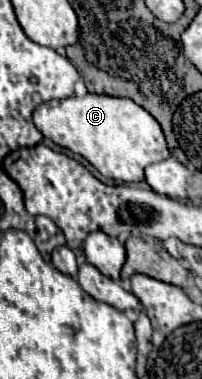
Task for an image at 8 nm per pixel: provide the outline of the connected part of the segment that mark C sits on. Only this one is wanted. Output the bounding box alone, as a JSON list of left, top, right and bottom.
[34,93,170,183]

